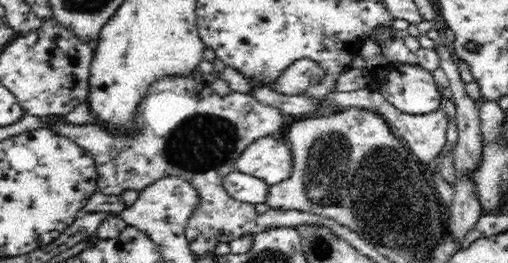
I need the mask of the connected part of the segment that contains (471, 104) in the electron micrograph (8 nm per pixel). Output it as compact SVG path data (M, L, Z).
M438 19L438 27L441 31L441 37L436 41L436 52L440 56L440 67L444 70L448 76L450 82L450 89L452 91L452 100L455 106L456 125L458 128L458 140L453 149L453 167L455 180L451 182L451 189L453 189L453 198L450 205L450 233L457 238L457 240L463 240L463 236L477 224L477 220L481 216L487 214L479 202L477 193L477 185L474 181L474 172L479 168L482 154L483 154L483 135L481 132L481 117L478 109L478 100L469 96L465 90L465 82L461 79L459 73L459 67L457 67L457 60L452 52L452 48L449 43L444 39L444 21Z

